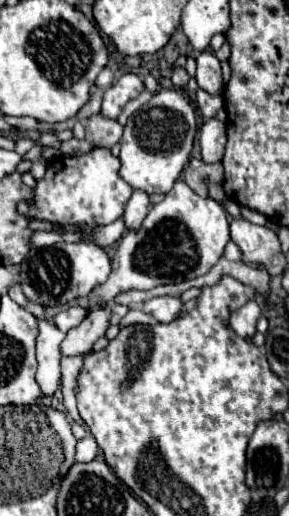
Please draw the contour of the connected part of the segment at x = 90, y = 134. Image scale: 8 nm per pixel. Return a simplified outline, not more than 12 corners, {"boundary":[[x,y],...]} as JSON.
{"boundary":[[94,115],[86,121],[86,141],[112,147],[124,127],[116,119]]}

